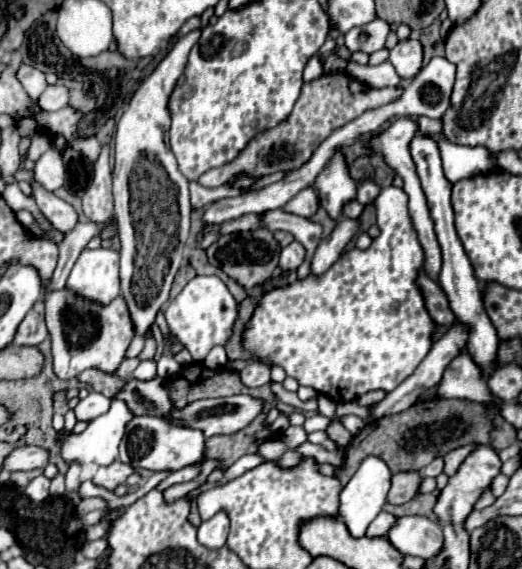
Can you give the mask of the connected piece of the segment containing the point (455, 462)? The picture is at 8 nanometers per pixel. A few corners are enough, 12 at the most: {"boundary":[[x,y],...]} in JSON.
{"boundary":[[471,445],[445,455],[445,475],[453,477],[471,453]]}

